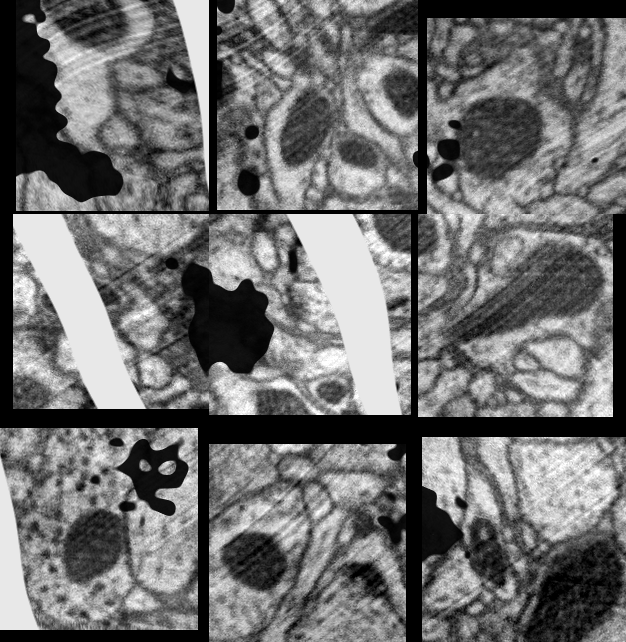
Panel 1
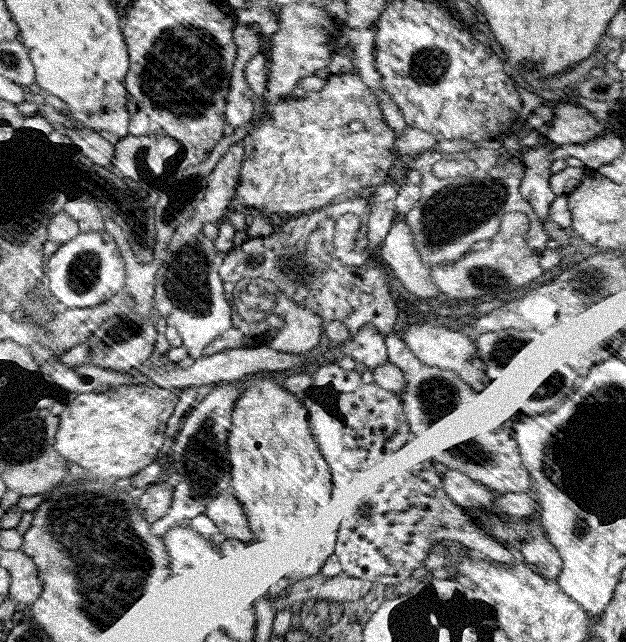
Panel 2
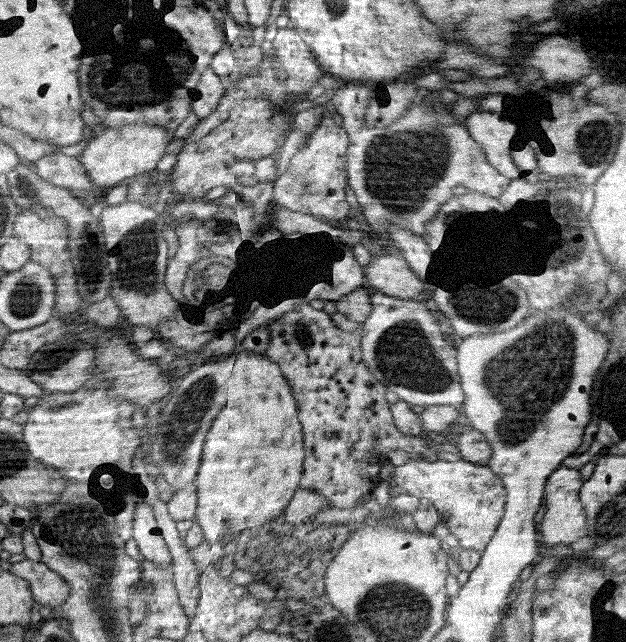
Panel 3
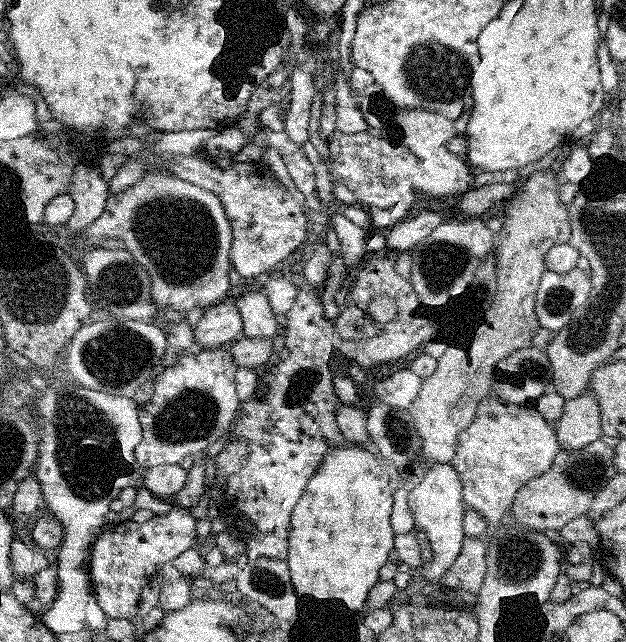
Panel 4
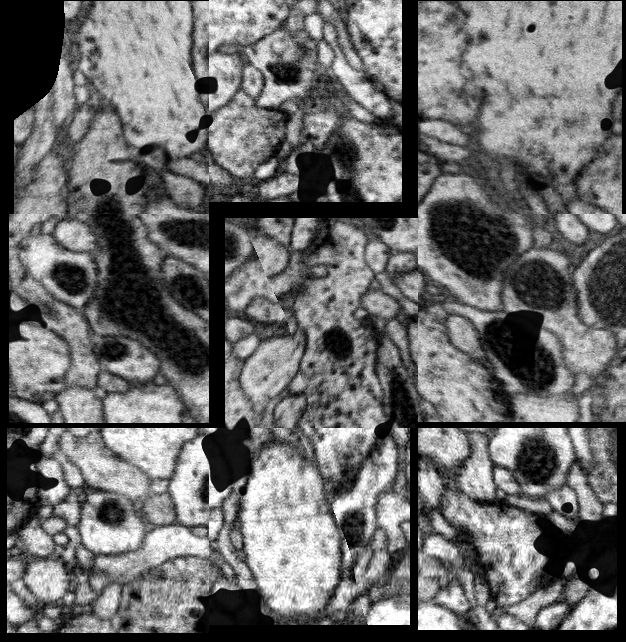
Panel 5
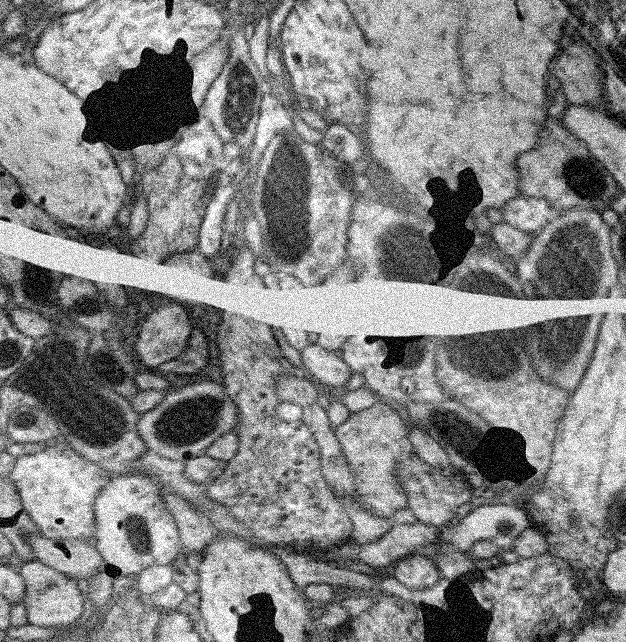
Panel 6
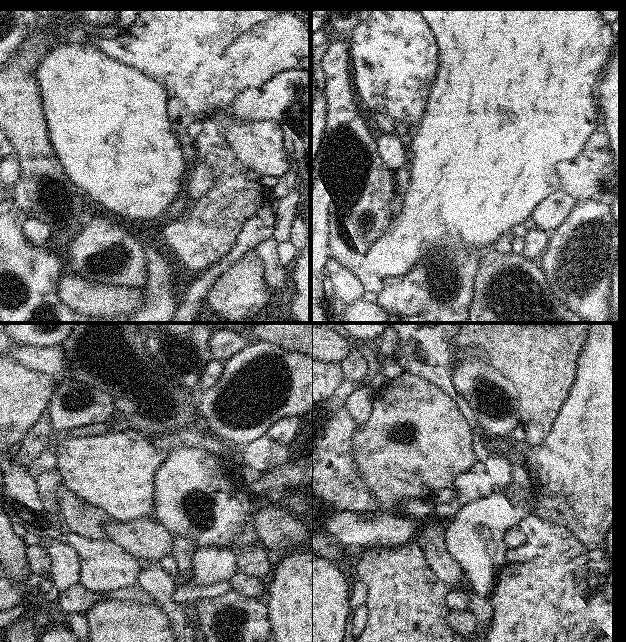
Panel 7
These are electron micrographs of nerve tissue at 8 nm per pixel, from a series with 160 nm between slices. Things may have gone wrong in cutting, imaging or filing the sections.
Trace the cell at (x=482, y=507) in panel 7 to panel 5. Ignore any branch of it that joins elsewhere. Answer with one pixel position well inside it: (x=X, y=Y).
(x=534, y=446)

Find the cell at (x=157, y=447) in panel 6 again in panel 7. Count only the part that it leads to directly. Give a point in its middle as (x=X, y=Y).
(x=261, y=385)

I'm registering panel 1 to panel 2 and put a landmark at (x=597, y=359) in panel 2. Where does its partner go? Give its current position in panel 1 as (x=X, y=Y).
(x=281, y=379)

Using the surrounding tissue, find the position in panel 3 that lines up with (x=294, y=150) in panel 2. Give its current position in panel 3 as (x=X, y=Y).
(x=254, y=105)

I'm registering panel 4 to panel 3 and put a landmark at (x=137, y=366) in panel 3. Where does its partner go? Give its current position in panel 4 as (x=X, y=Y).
(x=445, y=385)

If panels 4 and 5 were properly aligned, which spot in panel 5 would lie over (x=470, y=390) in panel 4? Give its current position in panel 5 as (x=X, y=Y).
(x=191, y=373)

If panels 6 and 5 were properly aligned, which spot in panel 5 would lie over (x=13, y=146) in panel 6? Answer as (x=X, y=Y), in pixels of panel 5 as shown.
(x=129, y=76)

